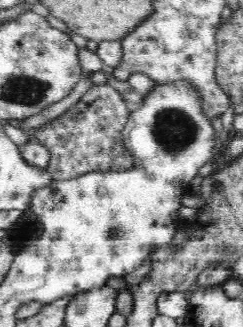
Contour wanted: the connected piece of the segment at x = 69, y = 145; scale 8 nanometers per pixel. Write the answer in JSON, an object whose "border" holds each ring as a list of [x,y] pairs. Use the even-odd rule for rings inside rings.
{"border":[[[107,83],[92,85],[80,102],[62,114],[34,129],[34,141],[49,151],[50,160],[46,172],[53,180],[71,180],[87,173],[129,170],[132,156],[124,143],[123,130],[130,112],[120,92]]]}

